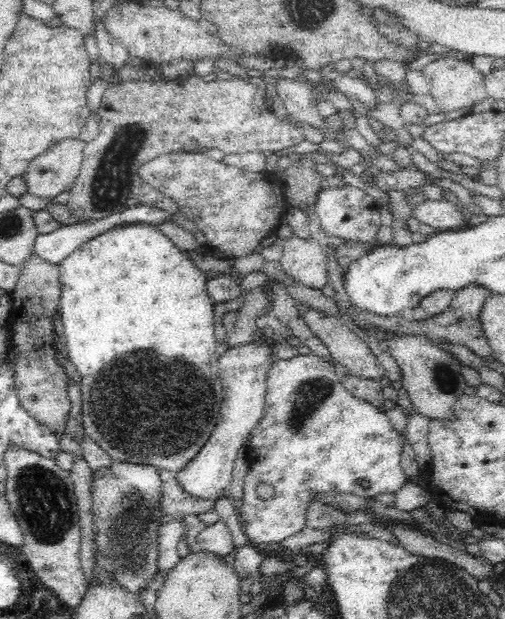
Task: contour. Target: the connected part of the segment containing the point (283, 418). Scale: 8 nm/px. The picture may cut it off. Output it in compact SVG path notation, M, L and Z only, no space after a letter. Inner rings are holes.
M314 353L309 355L298 354L292 359L279 359L274 360L271 363L268 375L267 375L267 387L265 395L265 407L260 418L260 421L256 424L256 427L249 433L250 444L245 447L248 451L248 459L250 462L247 475L244 481L244 505L238 510L238 515L243 525L243 531L245 532L248 541L253 545L266 543L283 543L288 537L300 533L302 529L306 528L306 521L308 521L308 507L312 503L320 503L316 497L320 493L329 491L335 491L337 493L351 493L366 499L375 499L377 495L382 493L394 494L404 483L408 482L404 469L400 467L402 463L402 438L396 430L389 417L383 411L376 409L372 404L362 401L351 394L340 380L340 376L336 373L334 366L328 361L323 360L321 357L316 356ZM260 483L269 484L274 488L274 496L266 501L258 499L257 486Z

